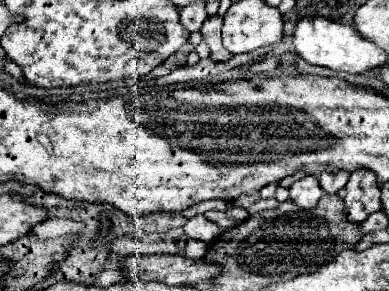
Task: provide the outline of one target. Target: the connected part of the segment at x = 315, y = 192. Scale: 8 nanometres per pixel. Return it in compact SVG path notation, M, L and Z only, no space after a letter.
M303 176L289 188L289 200L293 200L299 208L315 208L319 198L323 196L319 180L315 176Z

